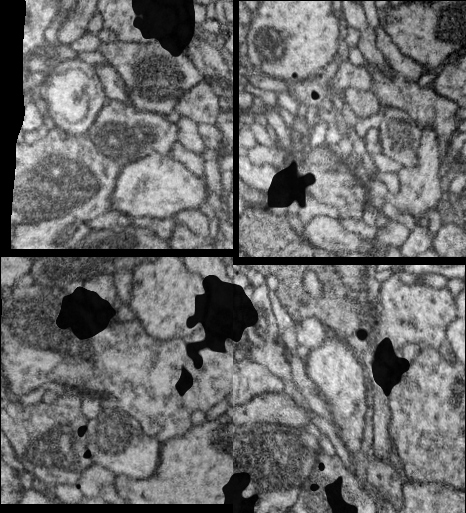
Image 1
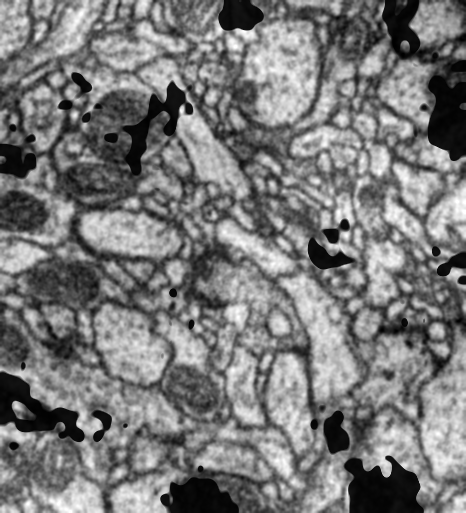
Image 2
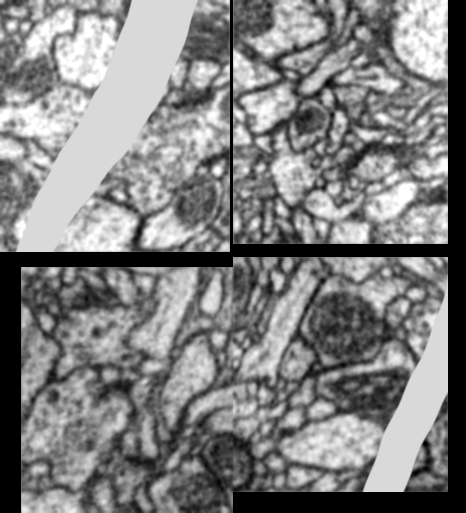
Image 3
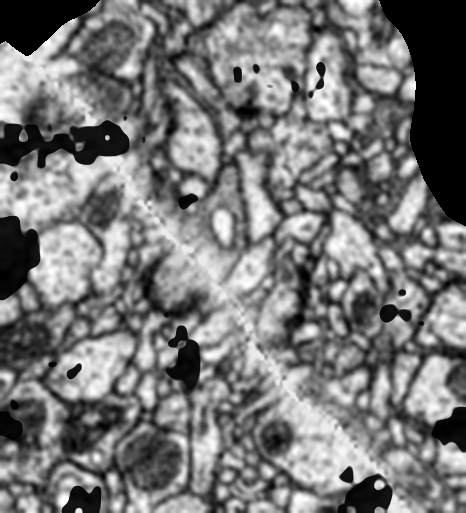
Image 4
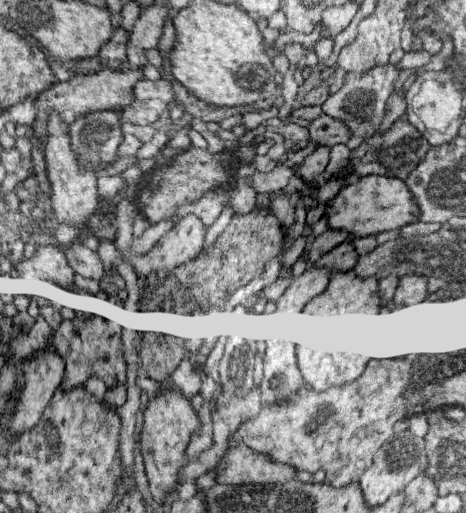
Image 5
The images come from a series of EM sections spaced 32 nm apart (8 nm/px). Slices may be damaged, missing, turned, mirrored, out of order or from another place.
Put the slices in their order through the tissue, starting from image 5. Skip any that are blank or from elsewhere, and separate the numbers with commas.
5, 1, 4, 3, 2

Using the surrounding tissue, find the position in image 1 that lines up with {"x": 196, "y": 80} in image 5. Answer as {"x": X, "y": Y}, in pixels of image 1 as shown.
{"x": 317, "y": 54}

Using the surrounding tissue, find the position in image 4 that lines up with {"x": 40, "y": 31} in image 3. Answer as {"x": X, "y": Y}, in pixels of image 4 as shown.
{"x": 123, "y": 247}

